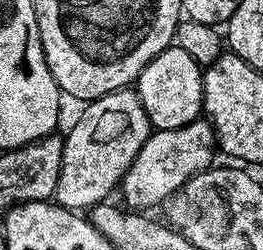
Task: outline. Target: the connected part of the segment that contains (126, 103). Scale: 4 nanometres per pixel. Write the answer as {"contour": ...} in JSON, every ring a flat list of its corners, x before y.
{"contour":[[135,90,111,91,91,100,76,119,76,124,63,136,62,169,58,173,55,202,69,209,91,209,109,198,112,190,121,186,138,149,154,128,142,109,142,101]]}

